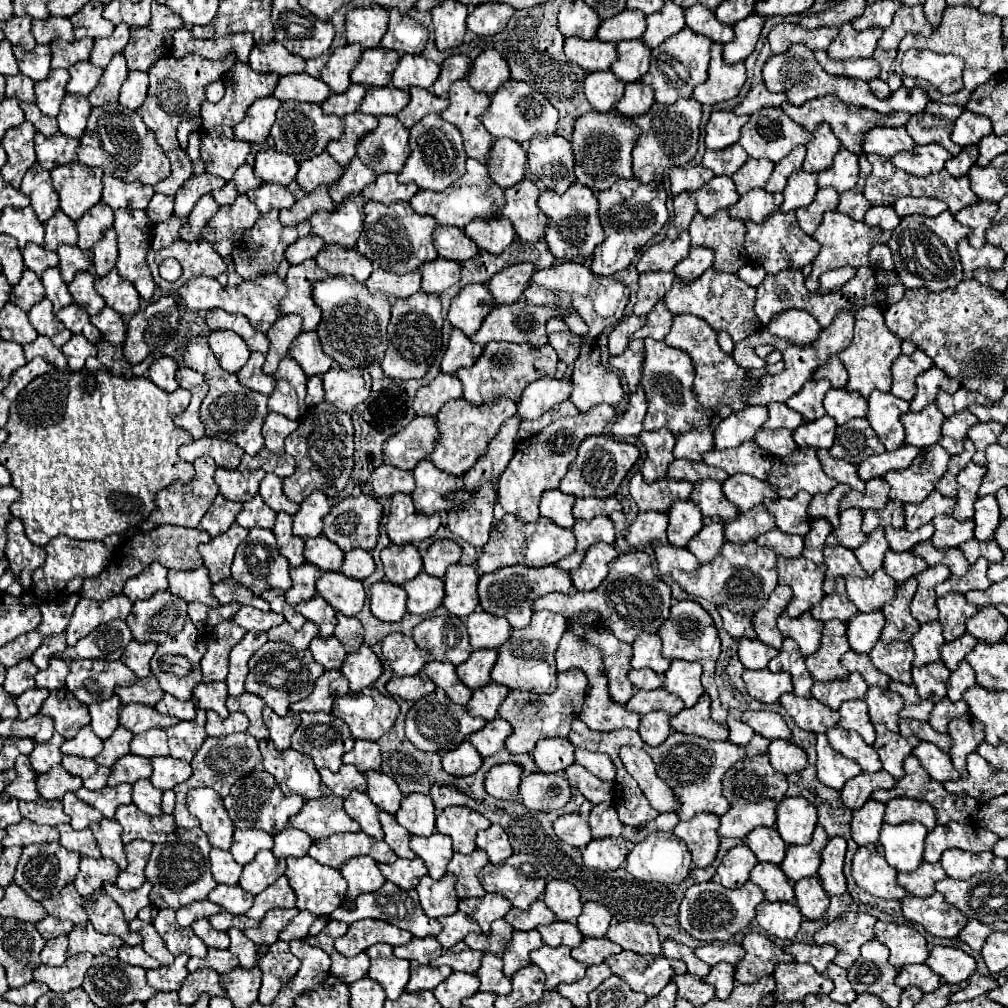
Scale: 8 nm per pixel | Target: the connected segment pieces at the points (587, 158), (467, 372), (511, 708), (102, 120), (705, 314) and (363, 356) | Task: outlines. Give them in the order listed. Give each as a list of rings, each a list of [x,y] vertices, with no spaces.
[[[588,111],[580,115],[574,123],[572,131],[572,153],[574,153],[574,173],[578,183],[590,187],[592,191],[604,191],[612,187],[616,179],[632,179],[632,149],[638,141],[638,127],[632,119],[622,119],[622,115],[614,111]]]
[[[500,341],[500,343],[488,343],[480,359],[472,367],[462,367],[456,375],[464,383],[464,399],[474,405],[492,403],[498,397],[498,393],[504,393],[508,399],[518,403],[528,383],[546,375],[556,375],[556,363],[558,357],[550,343],[546,343],[540,349],[534,349],[526,343],[516,345],[516,343]]]
[[[568,669],[558,673],[558,687],[554,693],[536,695],[534,691],[510,691],[498,709],[498,715],[512,725],[512,735],[506,739],[506,749],[510,753],[530,753],[536,741],[546,737],[568,737],[572,721],[580,715],[588,679],[582,669]]]
[[[106,103],[104,107],[92,109],[76,155],[82,165],[100,167],[108,175],[124,181],[140,181],[144,185],[156,185],[170,173],[170,161],[142,121],[140,113],[128,111],[120,103]]]
[[[714,269],[704,271],[698,279],[684,283],[684,279],[676,277],[672,289],[664,297],[664,303],[672,315],[680,313],[692,313],[702,317],[708,325],[712,325],[716,331],[728,331],[732,341],[738,343],[752,335],[752,331],[760,329],[760,323],[754,313],[754,301],[756,301],[756,289],[740,281],[736,275],[720,273]]]
[[[328,275],[322,281],[316,281],[312,285],[312,299],[314,303],[322,309],[322,321],[316,327],[316,333],[322,341],[324,351],[342,367],[342,369],[352,369],[352,367],[368,367],[372,363],[380,363],[388,345],[386,339],[386,325],[390,321],[390,301],[384,293],[370,293],[368,287],[352,277],[344,275]]]

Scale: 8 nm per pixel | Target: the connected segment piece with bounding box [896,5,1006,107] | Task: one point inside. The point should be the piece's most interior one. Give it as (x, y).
(965, 32)

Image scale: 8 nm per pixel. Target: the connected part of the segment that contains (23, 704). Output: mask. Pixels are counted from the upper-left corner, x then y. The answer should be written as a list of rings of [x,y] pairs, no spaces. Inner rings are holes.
[[[38,687],[18,695],[16,697],[16,705],[18,705],[18,711],[20,711],[20,719],[28,719],[28,717],[36,715],[46,697],[48,697],[48,691],[46,689],[38,689]]]

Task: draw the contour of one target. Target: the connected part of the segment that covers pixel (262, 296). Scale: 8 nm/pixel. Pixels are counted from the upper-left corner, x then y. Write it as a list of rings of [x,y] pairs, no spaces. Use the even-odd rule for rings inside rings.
[[[276,273],[262,275],[252,281],[244,281],[236,287],[222,287],[212,277],[200,277],[200,279],[190,279],[188,283],[184,283],[176,291],[176,295],[178,295],[178,301],[184,311],[208,311],[212,307],[220,307],[228,313],[244,315],[254,329],[266,333],[272,327],[272,323],[278,319],[278,305],[286,295],[286,285]]]

